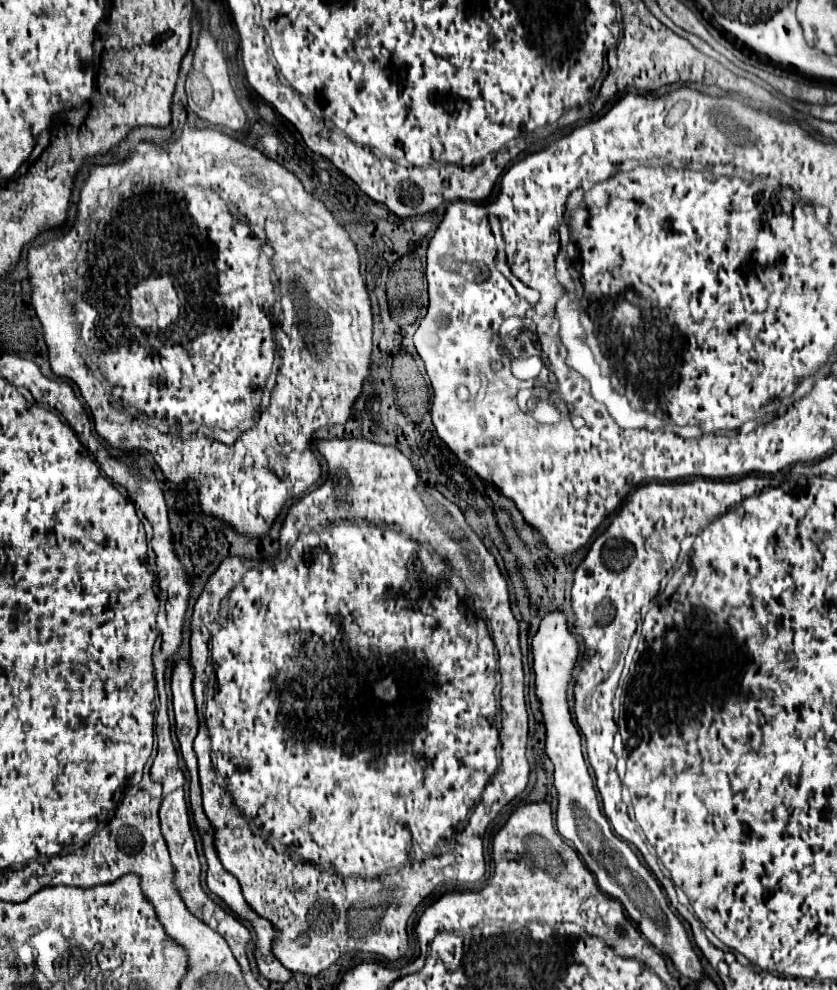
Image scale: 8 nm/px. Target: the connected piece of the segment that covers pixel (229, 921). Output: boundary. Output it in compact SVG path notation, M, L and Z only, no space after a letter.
M176 789L172 793L168 793L160 805L160 825L162 825L162 835L166 839L168 851L170 851L170 859L172 859L172 867L174 867L174 883L176 889L186 905L186 909L198 917L200 921L204 921L210 929L214 929L216 933L220 933L224 939L228 935L236 937L236 935L244 935L244 925L230 913L226 913L218 903L214 903L202 889L200 885L200 861L198 861L198 853L196 853L196 843L194 843L194 835L192 835L192 827L190 827L190 817L188 817L188 807L186 807L186 799L184 799L184 791Z

